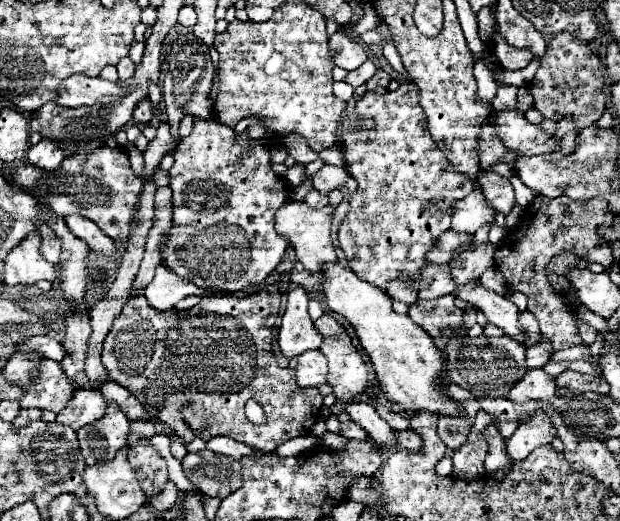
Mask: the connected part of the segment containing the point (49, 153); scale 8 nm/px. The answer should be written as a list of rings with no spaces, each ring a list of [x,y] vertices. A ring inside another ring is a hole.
[[[44,138],[40,144],[30,146],[30,150],[26,154],[26,160],[30,164],[34,164],[34,166],[40,166],[40,168],[46,168],[46,170],[54,170],[64,160],[64,152],[62,152],[62,146],[58,142]]]

